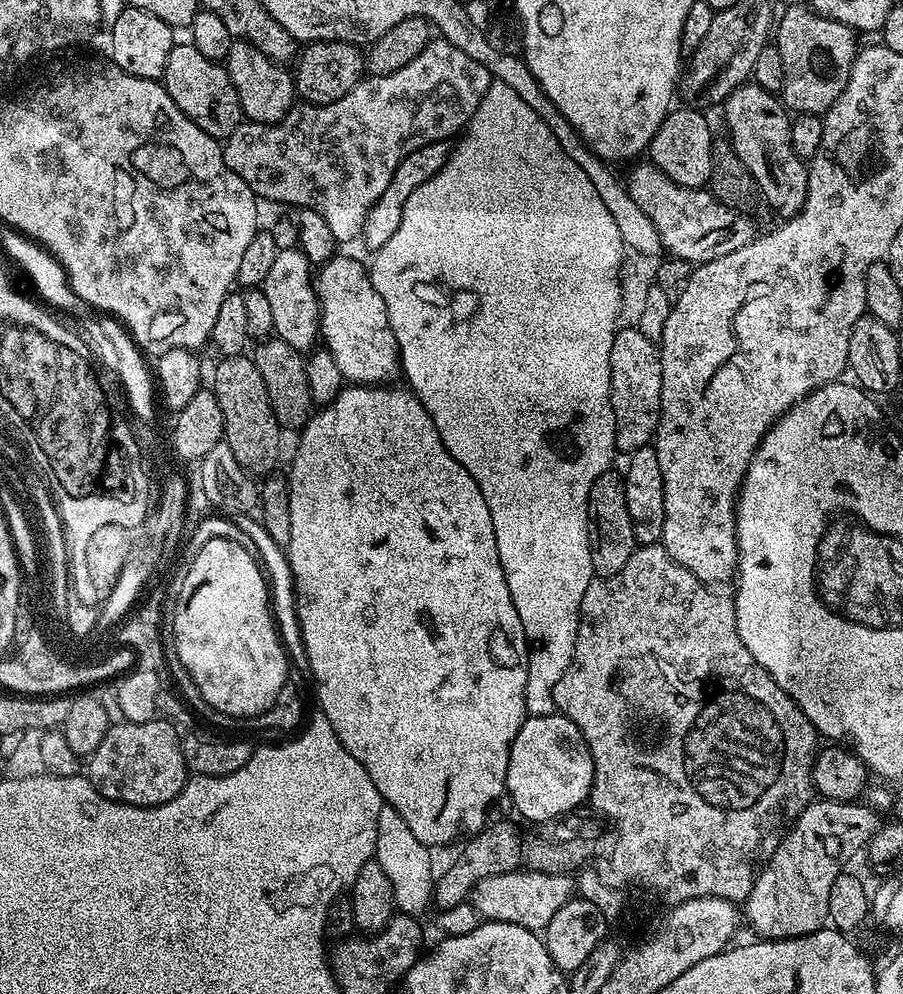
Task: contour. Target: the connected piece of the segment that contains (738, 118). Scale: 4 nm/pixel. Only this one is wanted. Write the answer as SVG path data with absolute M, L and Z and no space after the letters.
M745 82L724 100L722 110L732 131L732 148L760 187L763 203L768 208L772 207L780 218L797 216L808 193L808 164L794 154L794 146L790 142L792 122L783 103L759 84Z

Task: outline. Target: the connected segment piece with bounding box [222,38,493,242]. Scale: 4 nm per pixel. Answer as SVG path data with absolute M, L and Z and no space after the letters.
M433 38L426 50L422 50L414 62L402 66L402 70L385 76L368 76L338 102L309 107L308 124L297 114L285 116L278 124L241 122L234 134L223 141L226 166L230 166L261 201L277 200L280 204L296 204L297 209L309 208L326 218L326 226L330 226L330 234L334 234L338 242L355 236L357 239L363 233L374 202L378 202L382 190L390 186L390 178L394 178L394 170L398 170L402 158L430 142L455 137L467 128L492 82L491 73L474 62L474 58L462 54L458 46L443 38Z

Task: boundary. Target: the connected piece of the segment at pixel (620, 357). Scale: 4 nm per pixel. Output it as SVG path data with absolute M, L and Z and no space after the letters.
M621 327L610 350L610 398L616 419L616 447L631 454L653 443L660 421L662 362L660 349L639 327Z

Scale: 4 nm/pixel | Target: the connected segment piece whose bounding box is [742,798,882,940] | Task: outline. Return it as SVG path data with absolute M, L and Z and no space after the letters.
M813 799L785 831L778 850L759 869L754 886L742 904L742 916L766 940L808 936L825 927L830 886L845 871L844 863L863 849L870 834L882 827L881 813L864 802Z

